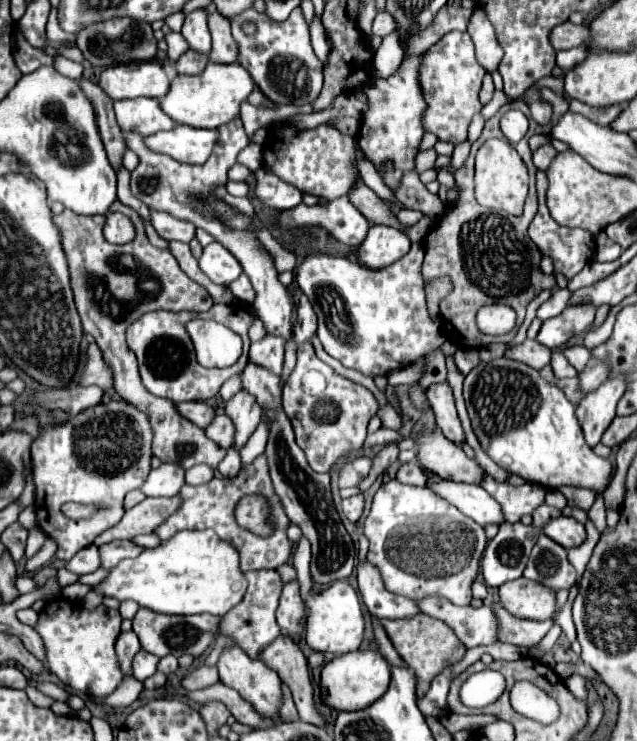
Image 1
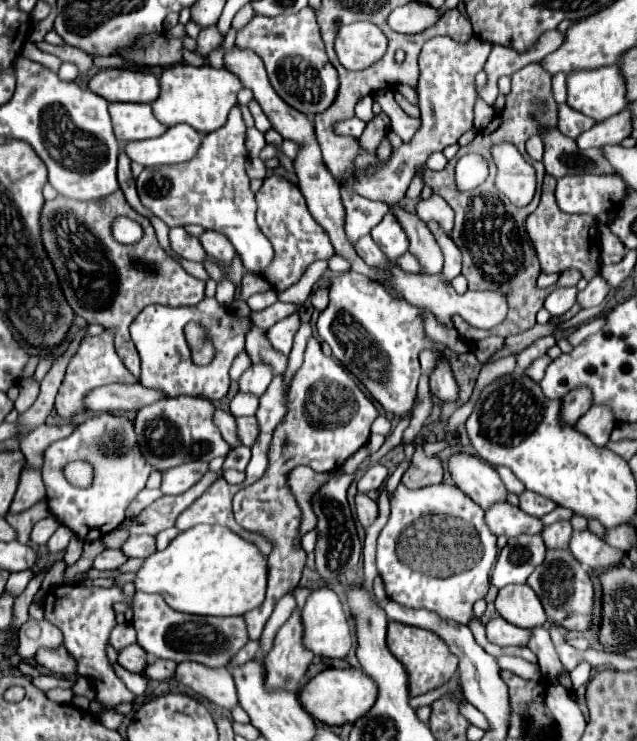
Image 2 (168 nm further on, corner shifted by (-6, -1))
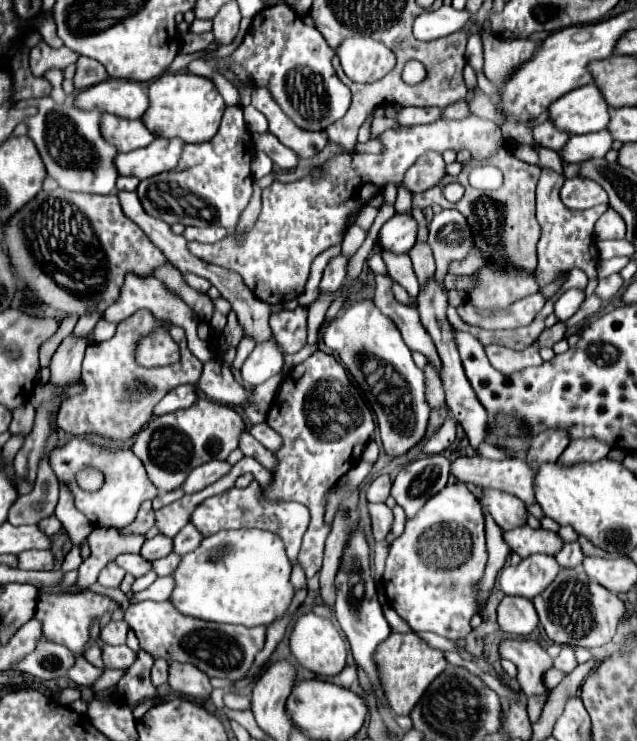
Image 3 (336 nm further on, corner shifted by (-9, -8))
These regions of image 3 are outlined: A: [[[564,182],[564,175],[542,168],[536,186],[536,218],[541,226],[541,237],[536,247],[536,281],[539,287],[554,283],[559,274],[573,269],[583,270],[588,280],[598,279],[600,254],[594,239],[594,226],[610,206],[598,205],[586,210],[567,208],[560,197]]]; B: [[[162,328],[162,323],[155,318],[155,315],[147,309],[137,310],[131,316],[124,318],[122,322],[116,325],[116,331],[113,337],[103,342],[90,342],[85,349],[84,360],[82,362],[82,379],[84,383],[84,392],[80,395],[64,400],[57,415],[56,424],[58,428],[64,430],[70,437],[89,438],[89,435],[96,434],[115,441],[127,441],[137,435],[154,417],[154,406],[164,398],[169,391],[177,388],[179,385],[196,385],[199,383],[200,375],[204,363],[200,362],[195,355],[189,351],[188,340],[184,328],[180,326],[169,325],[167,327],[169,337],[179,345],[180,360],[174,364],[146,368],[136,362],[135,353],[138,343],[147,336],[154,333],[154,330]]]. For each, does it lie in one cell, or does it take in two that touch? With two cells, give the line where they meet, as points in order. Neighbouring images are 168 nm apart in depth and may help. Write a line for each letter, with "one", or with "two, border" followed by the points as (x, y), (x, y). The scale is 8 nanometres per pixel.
A: one
B: one

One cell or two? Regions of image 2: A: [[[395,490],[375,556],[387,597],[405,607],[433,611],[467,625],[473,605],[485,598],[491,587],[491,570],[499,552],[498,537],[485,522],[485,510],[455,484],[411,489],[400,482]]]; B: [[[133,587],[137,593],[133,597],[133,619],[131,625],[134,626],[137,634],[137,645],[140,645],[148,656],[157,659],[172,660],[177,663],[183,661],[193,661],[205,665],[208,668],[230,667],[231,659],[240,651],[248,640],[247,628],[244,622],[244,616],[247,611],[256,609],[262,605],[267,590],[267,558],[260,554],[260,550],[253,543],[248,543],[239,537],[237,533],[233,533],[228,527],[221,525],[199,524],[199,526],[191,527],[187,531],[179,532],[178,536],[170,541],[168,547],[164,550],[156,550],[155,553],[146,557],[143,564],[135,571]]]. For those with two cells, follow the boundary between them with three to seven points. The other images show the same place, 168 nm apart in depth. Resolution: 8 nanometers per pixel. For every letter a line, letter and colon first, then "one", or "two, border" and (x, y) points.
A: one
B: two, border (137, 592), (159, 593), (167, 604), (181, 612), (213, 616), (242, 616)

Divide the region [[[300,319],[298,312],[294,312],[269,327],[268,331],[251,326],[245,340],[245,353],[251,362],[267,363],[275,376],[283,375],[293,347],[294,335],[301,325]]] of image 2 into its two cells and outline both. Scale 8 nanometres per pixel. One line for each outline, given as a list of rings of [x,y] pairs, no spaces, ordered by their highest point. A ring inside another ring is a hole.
[[[294,312],[293,315],[281,319],[272,327],[269,327],[268,331],[265,331],[269,343],[282,355],[290,356],[294,335],[301,325],[300,319],[298,312]]]
[[[255,325],[246,334],[245,353],[253,364],[267,363],[275,376],[283,375],[286,370],[288,356],[276,351],[269,343],[265,331]]]

